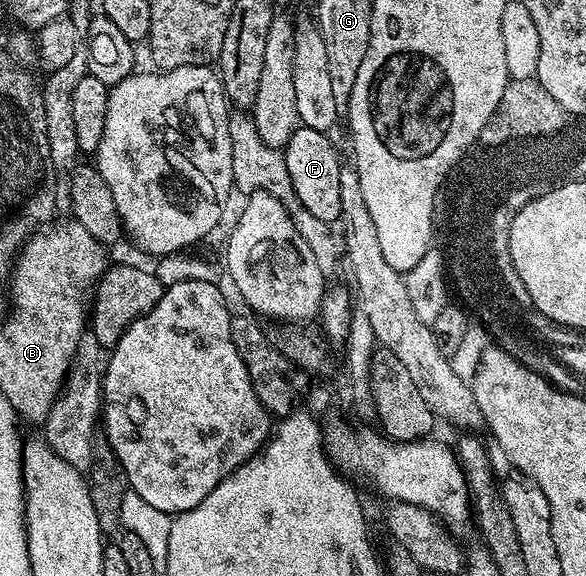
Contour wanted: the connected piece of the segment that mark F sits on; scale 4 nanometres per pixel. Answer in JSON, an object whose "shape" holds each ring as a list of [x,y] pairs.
{"shape":[[[298,125],[291,140],[283,147],[283,153],[291,184],[295,184],[295,196],[299,196],[303,208],[307,208],[307,212],[311,212],[311,216],[317,217],[318,220],[333,224],[341,217],[339,172],[343,159],[337,155],[337,150],[329,137],[324,130]]]}

